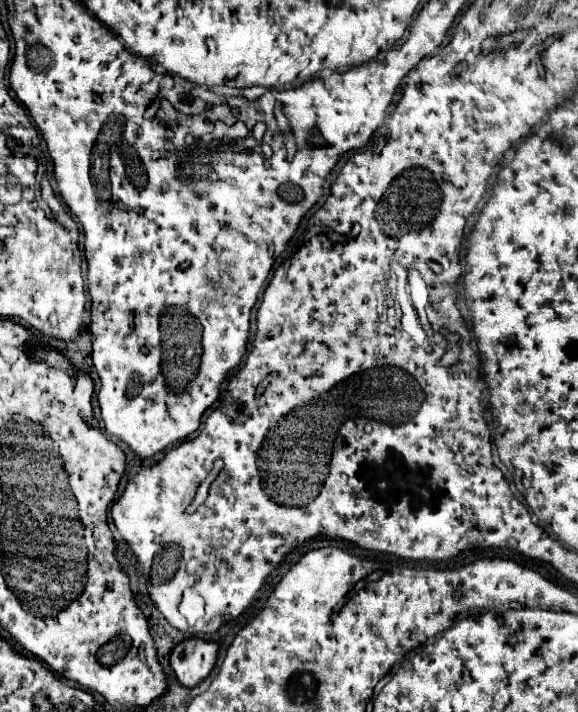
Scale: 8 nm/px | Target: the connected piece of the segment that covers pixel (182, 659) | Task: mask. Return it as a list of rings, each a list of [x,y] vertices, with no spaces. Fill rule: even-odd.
[[[188,638],[180,642],[170,654],[170,666],[184,688],[198,686],[216,664],[216,642]]]

